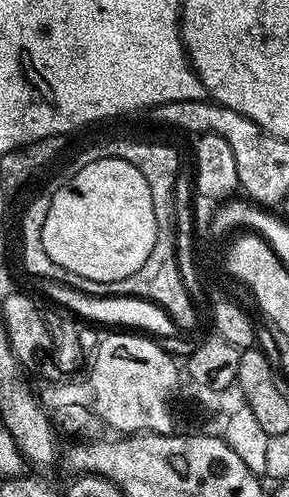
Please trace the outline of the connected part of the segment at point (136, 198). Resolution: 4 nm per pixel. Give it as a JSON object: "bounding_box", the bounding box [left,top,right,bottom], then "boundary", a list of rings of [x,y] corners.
{"bounding_box":[41,158,159,283],"boundary":[[[103,158],[86,164],[51,197],[51,201],[49,215],[45,215],[41,243],[45,247],[45,255],[49,255],[57,267],[73,271],[73,275],[97,279],[101,283],[120,281],[133,275],[133,271],[137,271],[137,267],[141,267],[141,263],[149,258],[149,251],[153,251],[159,223],[154,218],[149,183],[145,183],[145,175],[141,175],[141,171],[137,171],[137,167],[125,159]]]}

